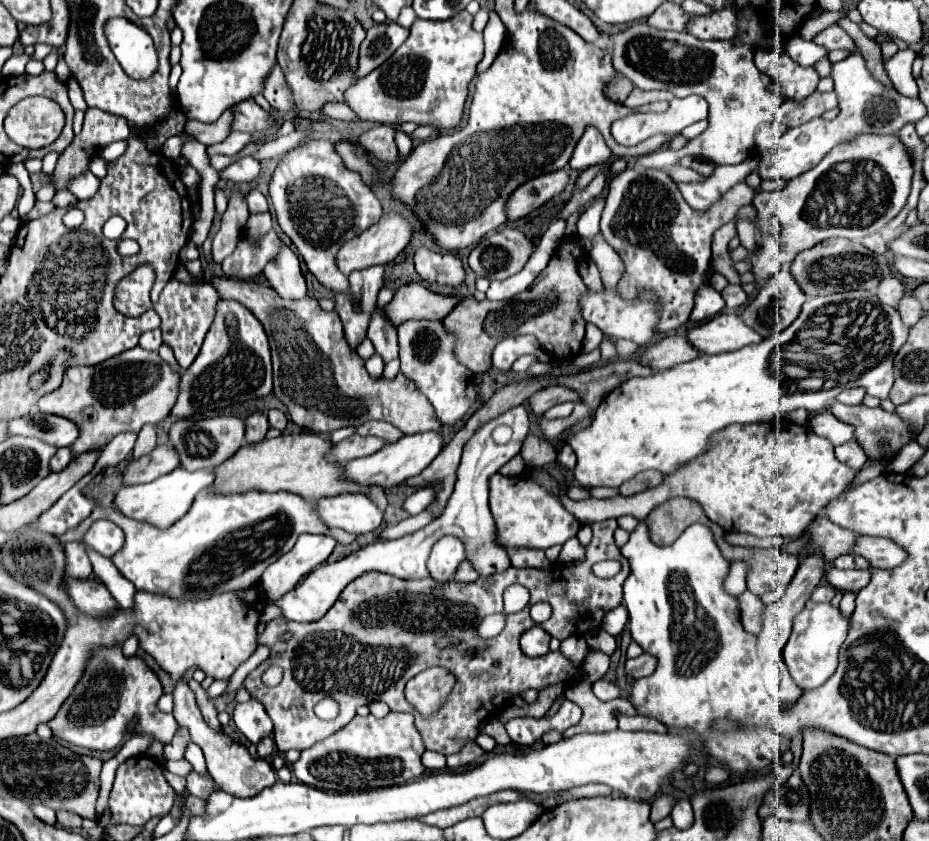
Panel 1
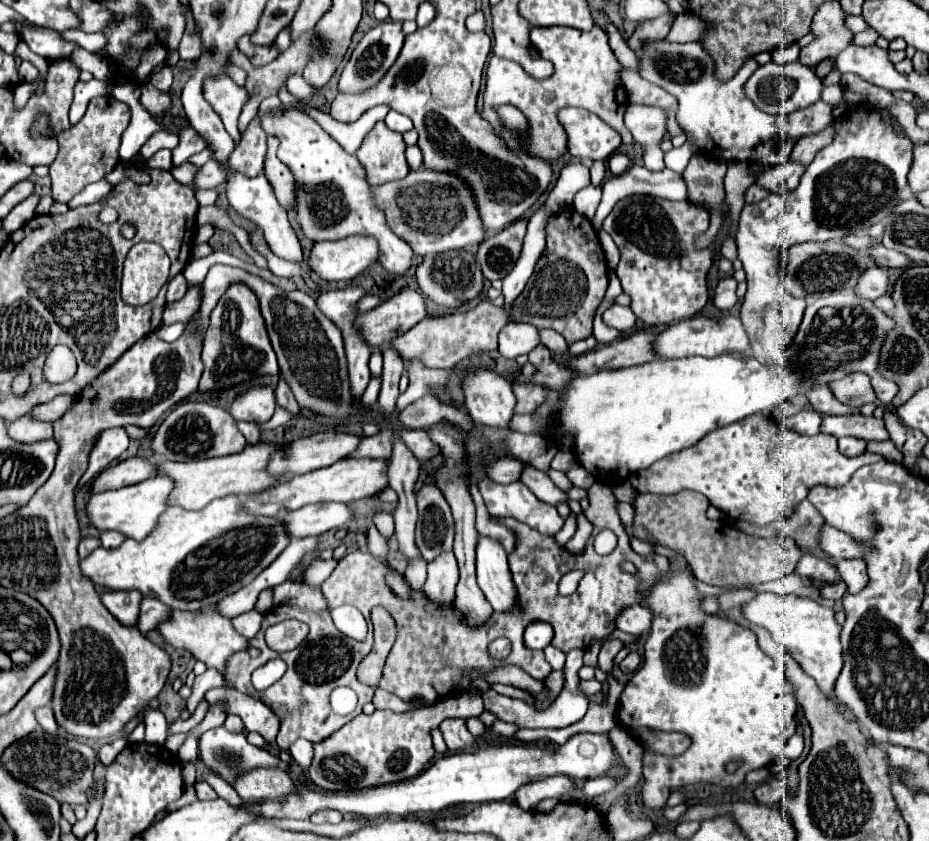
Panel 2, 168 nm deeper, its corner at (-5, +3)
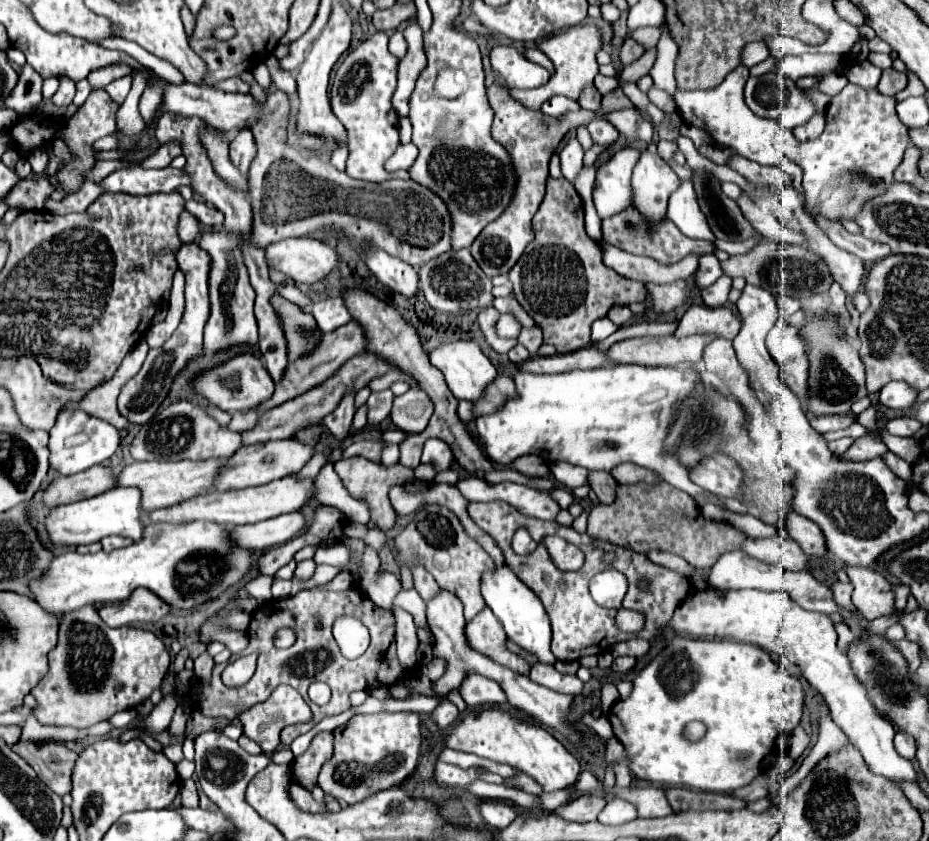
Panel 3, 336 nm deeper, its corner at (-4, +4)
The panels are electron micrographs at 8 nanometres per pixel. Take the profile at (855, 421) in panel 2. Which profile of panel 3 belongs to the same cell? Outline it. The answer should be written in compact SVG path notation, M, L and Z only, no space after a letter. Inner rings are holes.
M810 416L810 426L820 434L848 428L852 422L854 416Z

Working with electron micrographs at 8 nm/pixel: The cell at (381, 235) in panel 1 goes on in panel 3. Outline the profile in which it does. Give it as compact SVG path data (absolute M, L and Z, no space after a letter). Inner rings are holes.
M286 238L264 248L268 270L282 272L296 284L314 284L338 264L336 252L314 238Z

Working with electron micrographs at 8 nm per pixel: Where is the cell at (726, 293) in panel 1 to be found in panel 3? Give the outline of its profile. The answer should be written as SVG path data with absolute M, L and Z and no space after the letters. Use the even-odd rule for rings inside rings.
M720 276L712 286L702 290L702 300L706 306L724 306L728 302L728 292L732 288L732 278L728 276Z

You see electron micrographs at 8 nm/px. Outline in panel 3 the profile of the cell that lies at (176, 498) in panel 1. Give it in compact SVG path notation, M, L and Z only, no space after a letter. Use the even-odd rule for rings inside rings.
M112 488L108 492L102 492L100 496L52 508L44 520L44 526L54 546L92 544L92 542L100 542L106 536L126 536L138 542L142 540L140 516L142 510L140 510L138 488Z

